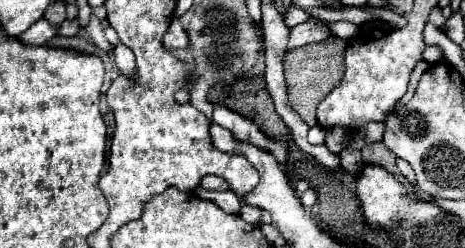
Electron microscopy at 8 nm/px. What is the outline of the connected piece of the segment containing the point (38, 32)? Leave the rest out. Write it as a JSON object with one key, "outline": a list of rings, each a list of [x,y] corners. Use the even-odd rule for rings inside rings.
{"outline":[[[40,19],[38,23],[34,23],[32,27],[28,27],[18,39],[24,43],[24,45],[44,45],[46,41],[50,41],[54,35],[56,35],[56,27],[52,27],[48,21]]]}

